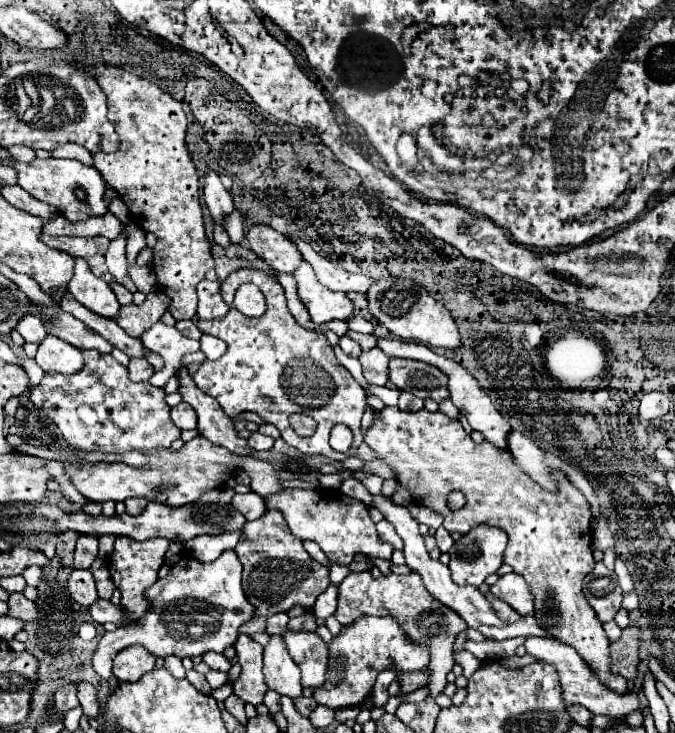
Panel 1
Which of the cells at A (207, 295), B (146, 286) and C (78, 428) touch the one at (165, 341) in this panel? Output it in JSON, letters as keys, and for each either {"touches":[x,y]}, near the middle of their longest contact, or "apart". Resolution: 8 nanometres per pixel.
{"A":"apart","B":"apart","C":{"touches":[155,384]}}

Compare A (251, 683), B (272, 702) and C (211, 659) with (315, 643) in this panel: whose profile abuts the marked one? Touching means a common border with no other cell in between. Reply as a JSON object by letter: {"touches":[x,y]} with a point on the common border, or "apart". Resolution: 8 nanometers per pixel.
{"A":"apart","B":"apart","C":"apart"}

